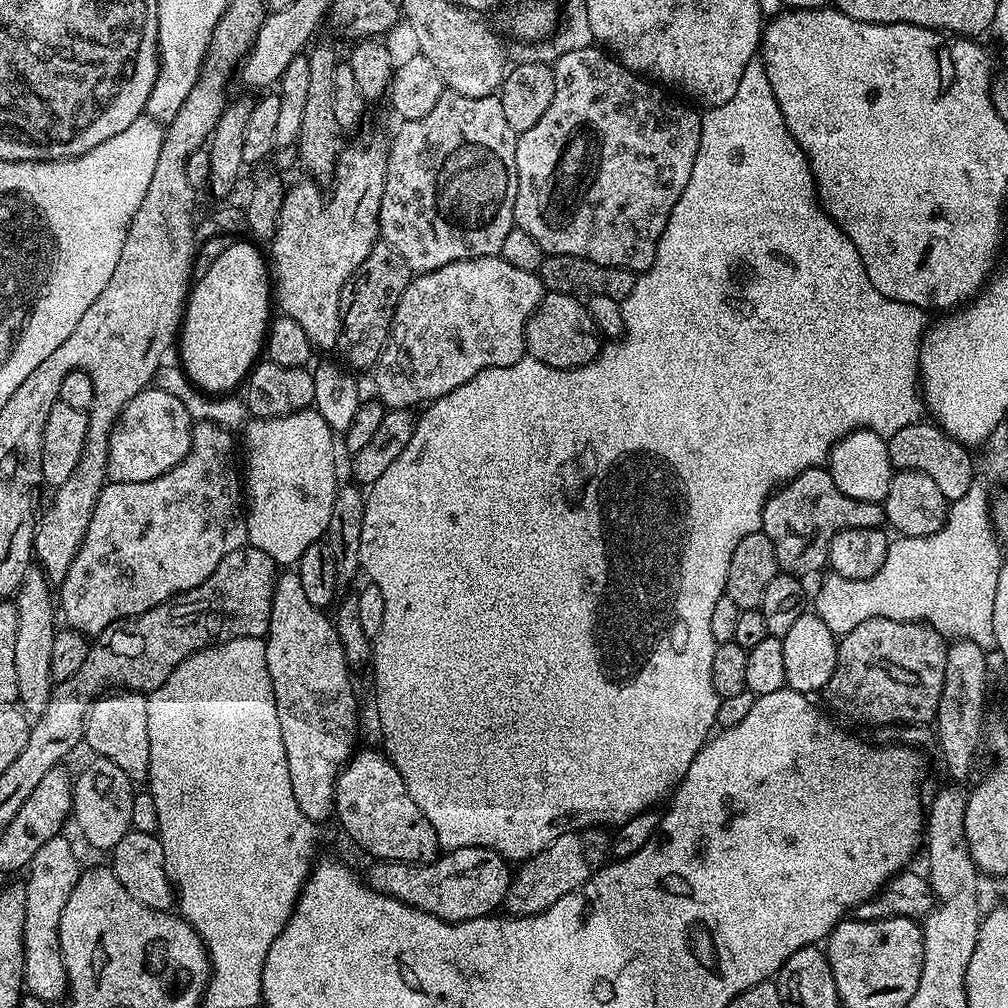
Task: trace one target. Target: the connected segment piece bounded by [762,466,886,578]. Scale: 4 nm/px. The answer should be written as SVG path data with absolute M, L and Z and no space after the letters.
M824 466L806 470L777 488L764 503L762 514L762 530L774 542L777 569L801 578L827 565L830 542L842 530L884 528L885 524L883 503L862 502L842 494Z

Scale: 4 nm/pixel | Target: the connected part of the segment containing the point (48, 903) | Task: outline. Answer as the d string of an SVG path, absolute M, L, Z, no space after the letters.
M60 835L50 838L26 869L26 926L24 927L24 986L31 995L49 1002L63 1001L70 985L60 953L60 919L66 898L78 882L82 867Z

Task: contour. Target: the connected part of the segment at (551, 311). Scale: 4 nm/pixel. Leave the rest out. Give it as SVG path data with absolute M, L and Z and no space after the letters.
M545 291L539 306L526 322L524 346L531 359L546 362L546 366L580 368L600 355L602 336L583 299L570 293Z

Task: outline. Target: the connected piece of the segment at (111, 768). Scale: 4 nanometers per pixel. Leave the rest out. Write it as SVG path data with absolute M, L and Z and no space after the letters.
M92 758L75 777L72 785L72 816L86 834L90 847L112 850L132 827L130 809L134 806L134 784L114 762Z

